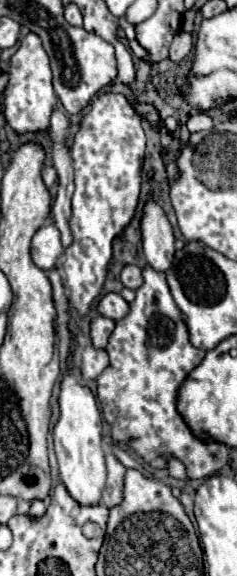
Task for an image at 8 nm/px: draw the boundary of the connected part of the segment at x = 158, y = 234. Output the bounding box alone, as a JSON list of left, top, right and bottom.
[141,203,175,273]

